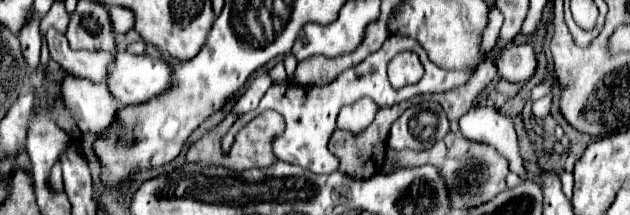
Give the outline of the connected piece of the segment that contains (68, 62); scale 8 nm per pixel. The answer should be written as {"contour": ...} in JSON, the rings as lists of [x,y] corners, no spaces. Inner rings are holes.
{"contour":[[[56,29],[46,31],[46,43],[48,43],[50,57],[70,75],[88,77],[88,79],[100,83],[106,77],[108,65],[112,65],[112,53],[74,51],[74,49],[70,49],[64,33],[60,33]]]}

